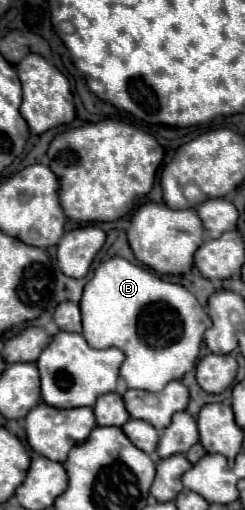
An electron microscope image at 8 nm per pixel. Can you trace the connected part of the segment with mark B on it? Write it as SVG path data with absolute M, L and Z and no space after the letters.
M111 257L95 269L79 307L89 345L119 347L125 353L121 377L127 387L143 391L161 391L169 381L193 371L203 333L211 325L207 311L183 285L163 281L123 257Z

